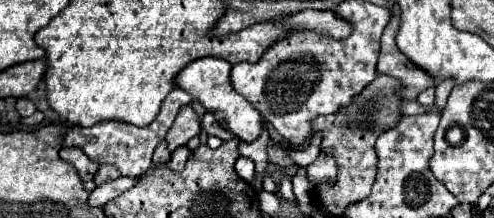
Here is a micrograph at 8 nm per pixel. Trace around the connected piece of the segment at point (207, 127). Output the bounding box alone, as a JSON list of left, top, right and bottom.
[203,113,233,141]

